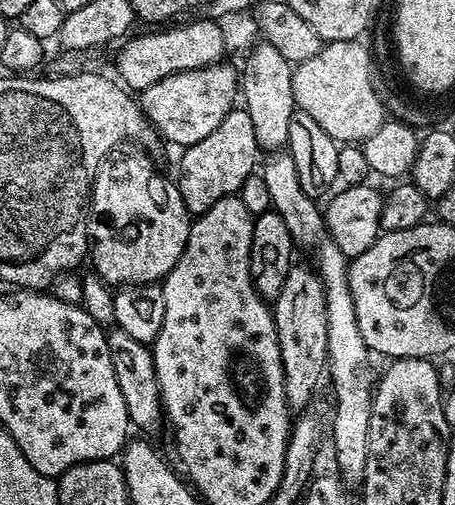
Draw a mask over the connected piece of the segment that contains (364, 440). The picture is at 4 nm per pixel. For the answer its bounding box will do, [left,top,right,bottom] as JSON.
[262,150,372,485]

